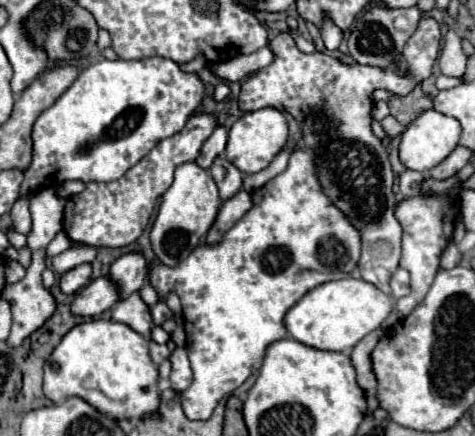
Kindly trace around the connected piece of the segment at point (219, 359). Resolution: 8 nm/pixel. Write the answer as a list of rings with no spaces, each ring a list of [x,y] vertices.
[[[294,150],[292,156],[290,156],[290,162],[288,162],[288,168],[278,174],[276,178],[272,178],[270,182],[266,182],[262,188],[254,190],[254,206],[224,234],[222,242],[216,244],[216,246],[198,246],[188,258],[186,262],[180,262],[176,268],[170,268],[170,266],[156,266],[150,270],[150,282],[152,286],[160,292],[162,298],[168,296],[170,290],[174,290],[180,300],[182,300],[182,312],[184,312],[184,332],[186,332],[186,350],[188,350],[188,358],[190,358],[190,366],[192,366],[192,372],[194,372],[194,382],[190,384],[188,390],[182,392],[182,410],[184,414],[190,418],[190,420],[208,420],[210,418],[210,412],[214,412],[214,406],[230,396],[238,386],[242,386],[248,376],[254,372],[254,370],[260,370],[262,362],[264,362],[264,354],[266,354],[266,348],[276,342],[276,340],[284,340],[288,338],[288,332],[284,328],[284,314],[288,308],[292,308],[308,290],[312,290],[314,286],[320,286],[324,282],[332,282],[332,280],[338,280],[338,278],[344,278],[350,270],[354,270],[358,266],[358,260],[360,260],[360,248],[362,248],[362,242],[360,242],[360,232],[358,228],[350,222],[350,218],[340,212],[334,202],[326,196],[326,192],[322,190],[320,186],[320,180],[318,180],[318,174],[316,174],[316,162],[314,158],[304,152],[304,150]]]

